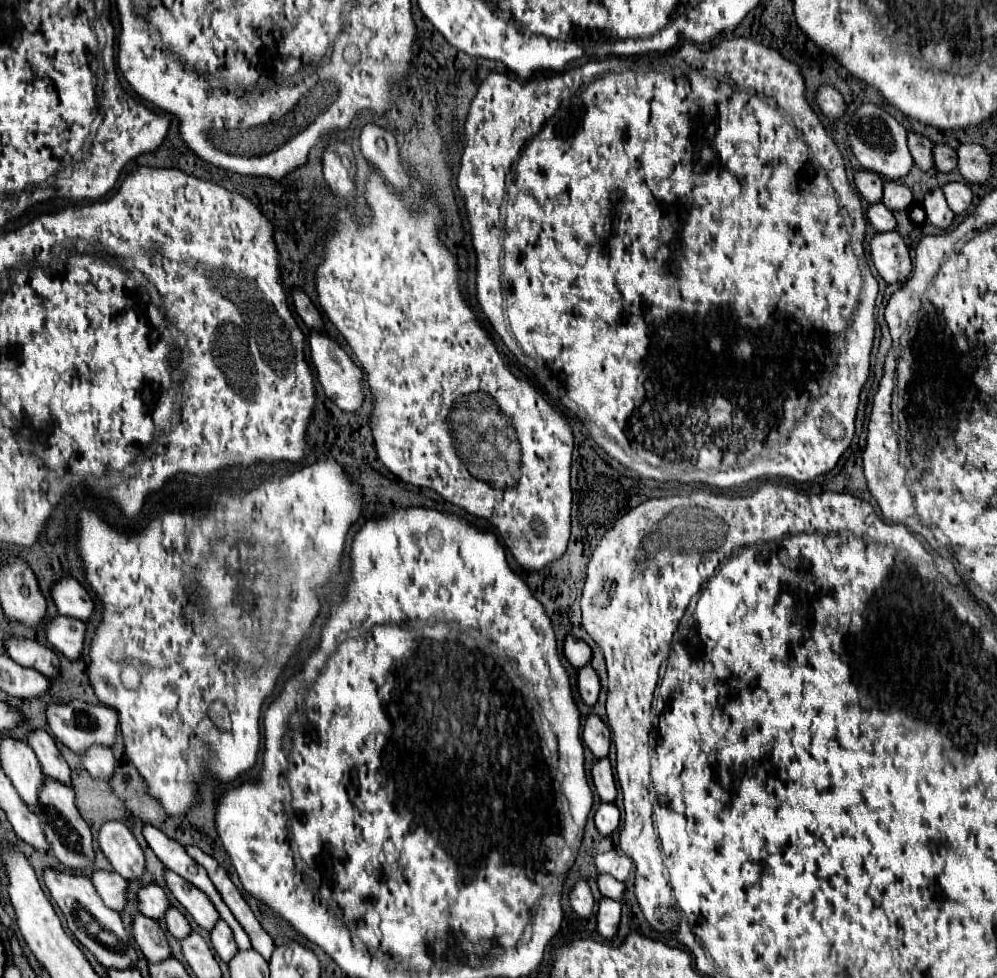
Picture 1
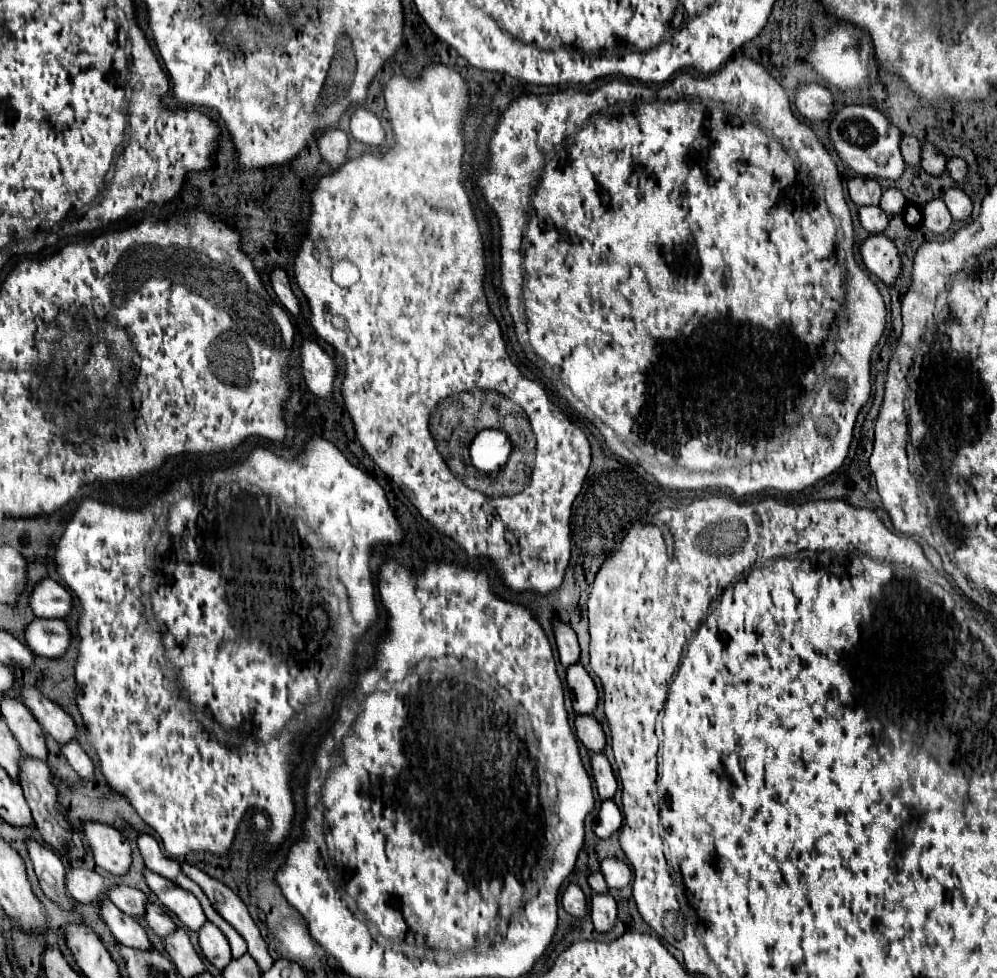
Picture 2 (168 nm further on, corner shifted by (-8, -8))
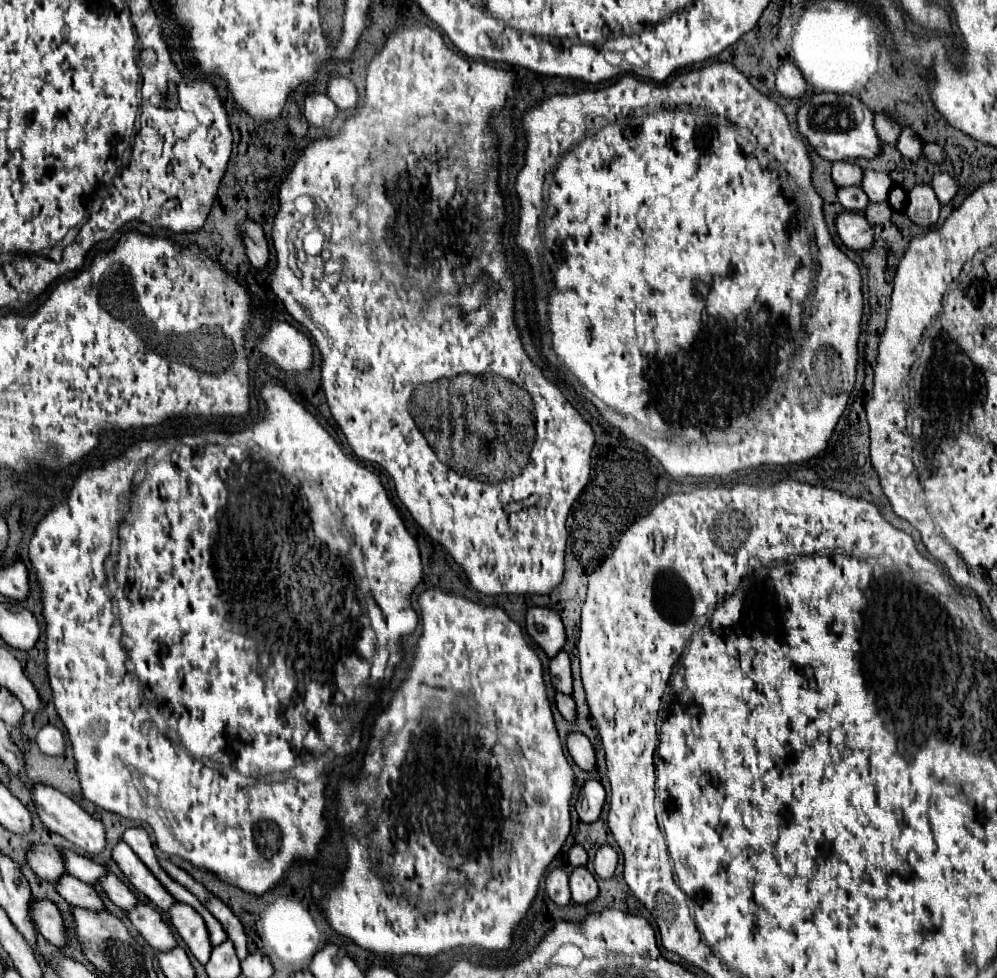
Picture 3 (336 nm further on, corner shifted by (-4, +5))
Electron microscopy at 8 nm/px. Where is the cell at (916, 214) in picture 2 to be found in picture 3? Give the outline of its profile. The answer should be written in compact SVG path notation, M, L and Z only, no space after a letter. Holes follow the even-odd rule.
M900 186L895 187L890 191L889 204L894 210L902 211L906 206L906 192Z

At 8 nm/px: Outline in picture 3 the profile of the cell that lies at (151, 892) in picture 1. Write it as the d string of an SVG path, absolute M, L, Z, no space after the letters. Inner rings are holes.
M60 850L64 860L66 860L66 868L68 868L68 874L76 876L78 880L86 882L86 884L92 884L96 886L100 882L100 878L104 878L108 874L106 866L102 864L96 864L92 858L88 856L82 856L74 850Z

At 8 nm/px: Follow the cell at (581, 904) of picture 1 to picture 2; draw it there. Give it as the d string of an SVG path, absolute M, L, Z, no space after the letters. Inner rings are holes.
M574 883L564 889L564 893L562 893L562 907L572 917L586 917L588 915L588 899L582 893L582 889L578 885L574 885Z

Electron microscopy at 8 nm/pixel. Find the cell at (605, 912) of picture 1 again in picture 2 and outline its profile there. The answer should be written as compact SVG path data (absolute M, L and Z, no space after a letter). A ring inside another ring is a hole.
M608 893L590 897L590 917L596 931L608 931L616 923L616 901Z

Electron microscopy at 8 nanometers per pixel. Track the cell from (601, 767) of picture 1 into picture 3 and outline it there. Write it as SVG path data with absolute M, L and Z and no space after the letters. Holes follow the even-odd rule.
M572 732L568 736L566 746L578 768L582 768L586 772L596 770L596 750L594 750L592 742L588 740L588 736L584 736L582 732Z

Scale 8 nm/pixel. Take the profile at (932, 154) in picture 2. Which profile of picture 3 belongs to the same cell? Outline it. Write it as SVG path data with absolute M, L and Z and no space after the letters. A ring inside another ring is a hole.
M904 128L900 134L900 142L898 142L898 150L908 156L910 160L918 160L922 156L922 140L916 136L916 132L912 128Z

